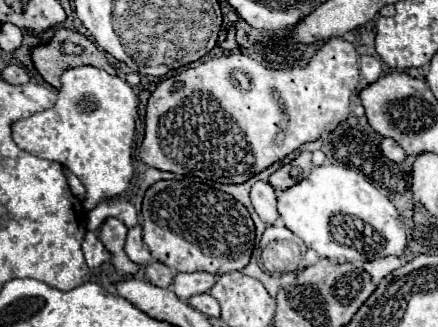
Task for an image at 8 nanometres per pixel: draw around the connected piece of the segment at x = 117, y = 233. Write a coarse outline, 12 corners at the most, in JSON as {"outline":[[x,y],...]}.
{"outline":[[108,218],[98,238],[112,252],[120,274],[134,274],[136,266],[124,254],[126,224]]}

